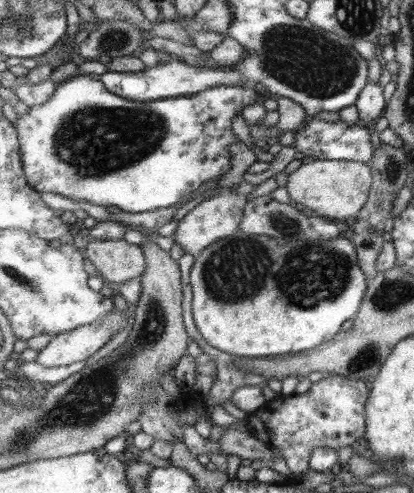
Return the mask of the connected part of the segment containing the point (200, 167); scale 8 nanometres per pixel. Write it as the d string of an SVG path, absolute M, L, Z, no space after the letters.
M74 75L64 83L57 85L54 96L50 98L50 101L42 105L36 105L28 109L28 112L22 117L17 117L26 179L39 192L56 193L56 195L64 195L68 199L89 201L97 206L108 207L114 205L120 211L127 211L128 213L144 213L144 211L156 211L156 209L172 207L185 196L202 187L206 181L210 181L210 179L219 180L231 169L233 155L231 151L228 151L228 145L239 141L238 136L232 132L232 119L258 99L256 90L246 84L222 84L221 86L208 87L208 89L199 92L198 95L140 102L114 95L101 80L92 79L92 77L86 75Z

